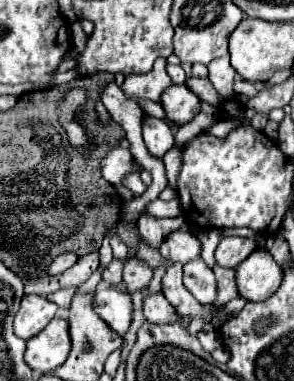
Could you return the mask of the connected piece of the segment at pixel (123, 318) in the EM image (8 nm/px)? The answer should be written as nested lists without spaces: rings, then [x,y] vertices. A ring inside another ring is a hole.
[[[97,289],[95,291],[95,311],[101,319],[117,333],[125,335],[133,321],[133,303],[129,293],[119,289]]]

